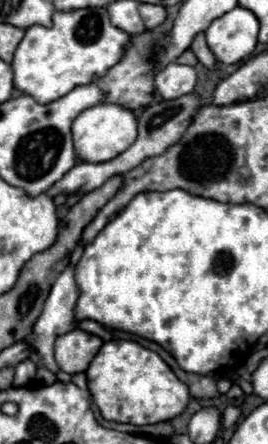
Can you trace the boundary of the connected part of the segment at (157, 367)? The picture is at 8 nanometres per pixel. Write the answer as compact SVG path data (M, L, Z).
M133 340L105 342L87 368L87 384L101 416L109 422L155 424L179 416L189 402L189 388L175 376L163 358Z

